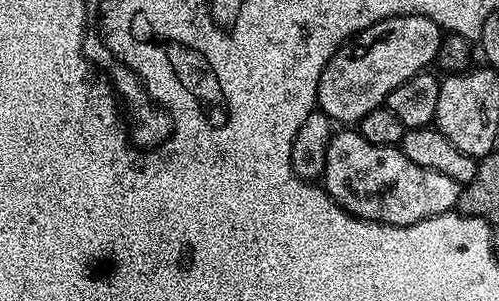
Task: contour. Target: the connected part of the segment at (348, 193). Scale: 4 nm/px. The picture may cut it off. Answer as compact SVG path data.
M339 129L332 134L325 153L321 186L349 215L390 227L408 227L448 214L458 204L461 190L453 177L433 173L433 169L421 169L399 147L373 145L373 141L365 141L355 129Z

